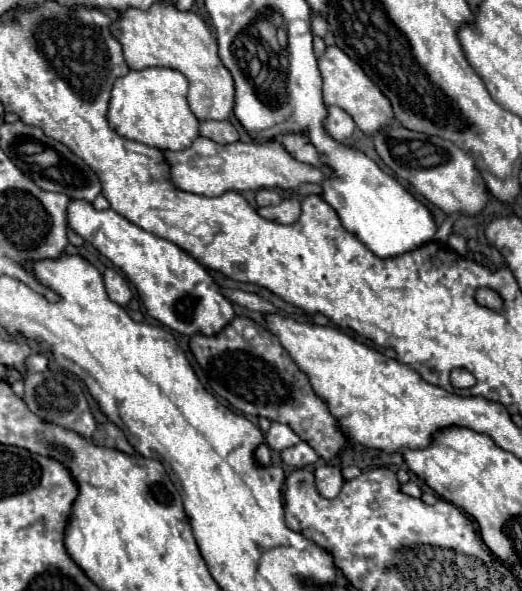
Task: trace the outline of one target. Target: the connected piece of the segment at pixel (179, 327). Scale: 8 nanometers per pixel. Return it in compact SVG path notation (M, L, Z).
M70 201L68 227L94 245L134 283L146 313L168 329L184 335L214 335L220 327L224 327L224 323L228 323L228 319L234 319L232 303L220 293L220 287L214 283L206 267L196 263L174 243L148 235L144 229L120 217L114 209L98 211L88 201Z

